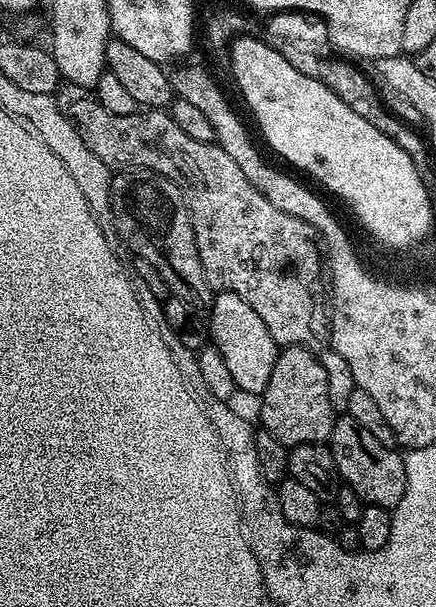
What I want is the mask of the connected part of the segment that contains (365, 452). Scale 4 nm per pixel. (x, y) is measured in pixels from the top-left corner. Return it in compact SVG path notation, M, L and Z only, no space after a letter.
M346 415L336 416L329 444L335 460L335 472L346 488L352 489L368 505L385 507L392 511L399 506L401 495L405 495L407 476L405 460L398 448L377 443L370 431L365 431L365 427L357 423L357 419Z

